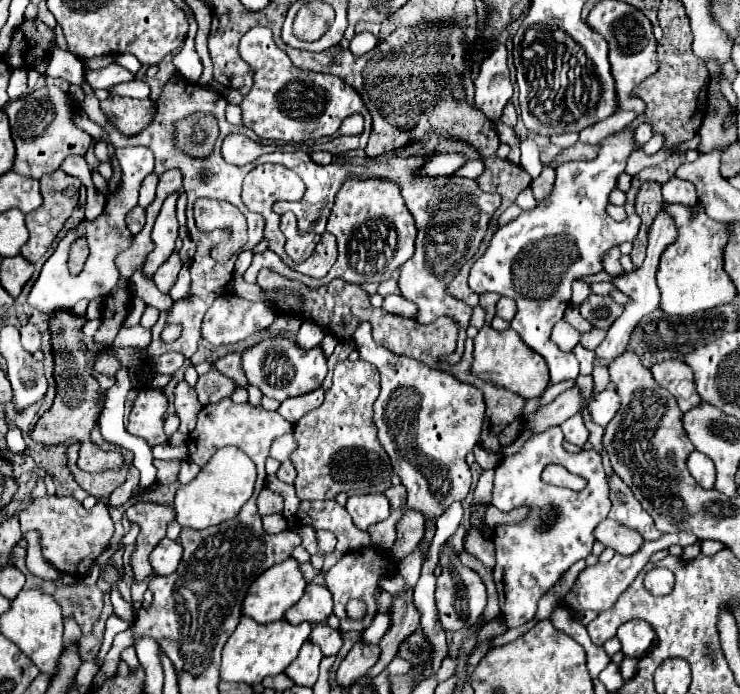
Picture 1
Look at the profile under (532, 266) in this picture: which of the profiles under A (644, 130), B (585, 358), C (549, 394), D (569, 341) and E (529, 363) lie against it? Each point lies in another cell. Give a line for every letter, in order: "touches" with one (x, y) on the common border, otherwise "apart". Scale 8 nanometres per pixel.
A: touches (633, 140)
B: touches (577, 360)
C: touches (562, 381)
D: touches (554, 341)
E: touches (533, 350)

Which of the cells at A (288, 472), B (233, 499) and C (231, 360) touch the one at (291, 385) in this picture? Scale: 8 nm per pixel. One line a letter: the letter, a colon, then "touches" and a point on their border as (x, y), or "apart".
A: apart
B: apart
C: touches (243, 370)

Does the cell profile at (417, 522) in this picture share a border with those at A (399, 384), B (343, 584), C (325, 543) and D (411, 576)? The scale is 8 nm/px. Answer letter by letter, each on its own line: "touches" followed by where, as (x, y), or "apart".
A: touches (416, 511)
B: touches (391, 556)
C: apart
D: touches (407, 555)

